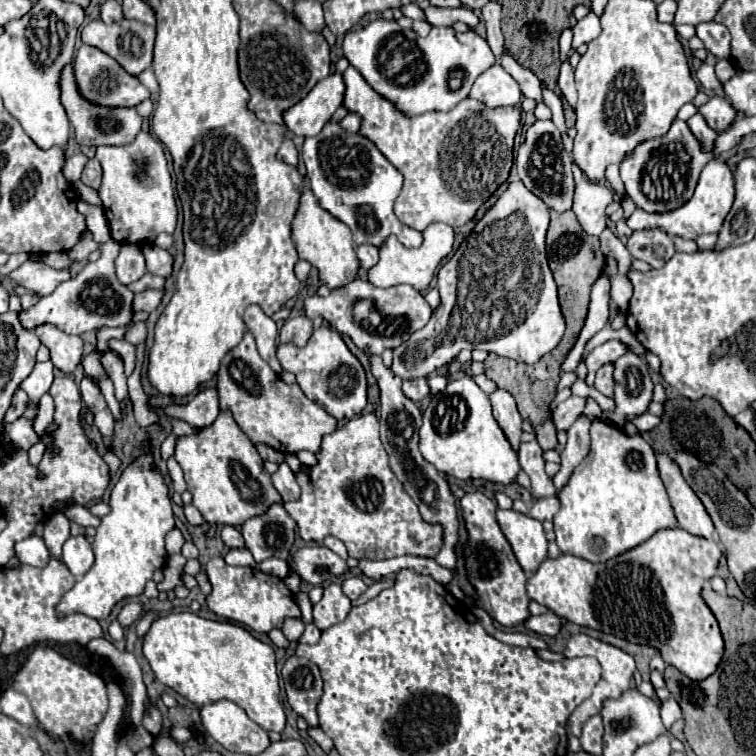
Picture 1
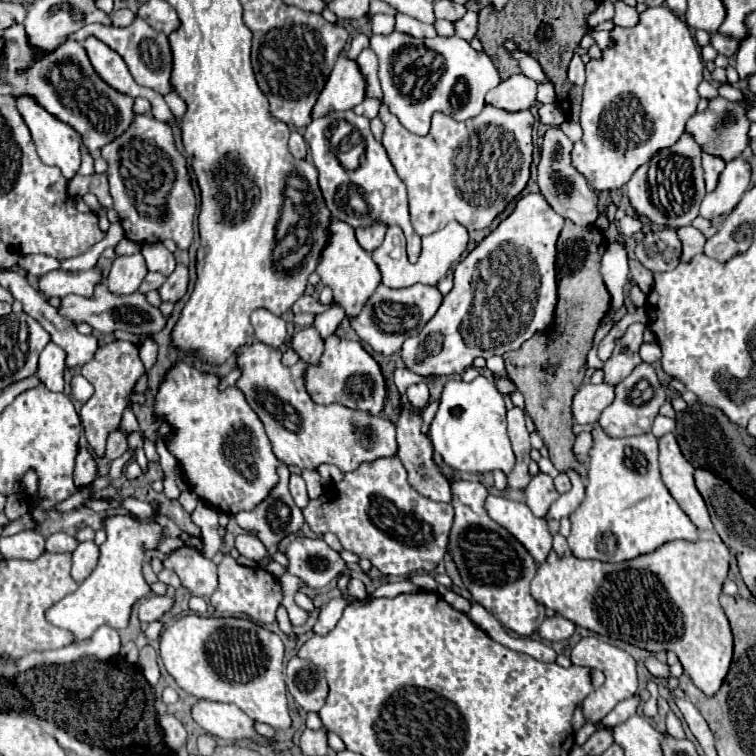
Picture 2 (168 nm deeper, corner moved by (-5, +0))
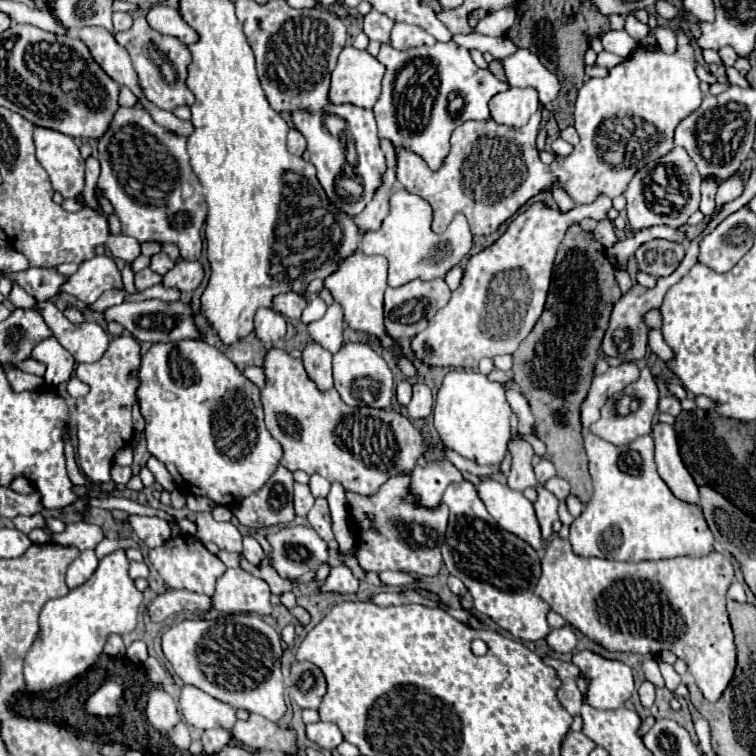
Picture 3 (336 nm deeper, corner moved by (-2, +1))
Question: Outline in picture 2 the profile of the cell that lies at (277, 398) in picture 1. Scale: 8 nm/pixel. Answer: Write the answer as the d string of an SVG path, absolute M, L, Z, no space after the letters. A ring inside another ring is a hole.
M264 343L244 345L236 353L238 353L238 367L242 369L242 377L236 383L236 387L244 391L246 401L258 413L272 441L272 449L282 463L296 465L300 469L318 469L322 463L330 463L330 465L336 465L342 473L348 473L348 471L358 469L362 463L372 463L380 457L394 457L398 453L396 425L392 421L366 413L366 411L348 409L340 403L330 403L330 405L316 403L304 385L304 375L306 375L308 365L302 359L296 365L286 367L282 363L282 351L268 347Z

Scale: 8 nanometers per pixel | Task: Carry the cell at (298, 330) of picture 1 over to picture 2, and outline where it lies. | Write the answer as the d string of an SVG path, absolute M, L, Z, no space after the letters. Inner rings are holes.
M306 327L306 329L300 329L292 337L292 349L300 355L302 361L306 361L310 365L318 365L322 353L324 353L324 341L320 339L320 335L314 327Z

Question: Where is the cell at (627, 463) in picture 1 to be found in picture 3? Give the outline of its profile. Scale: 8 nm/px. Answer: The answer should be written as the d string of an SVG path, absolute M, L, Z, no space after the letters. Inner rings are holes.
M589 432L585 434L585 450L589 458L589 474L593 480L593 496L589 504L583 508L581 516L577 516L571 524L569 542L577 556L641 562L641 560L661 560L675 556L705 556L713 550L713 534L707 528L701 508L677 500L657 474L653 460L653 438L649 434L633 440L625 448L619 448Z

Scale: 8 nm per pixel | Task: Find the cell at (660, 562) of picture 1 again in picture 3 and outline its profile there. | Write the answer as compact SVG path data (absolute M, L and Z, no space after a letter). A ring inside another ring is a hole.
M553 536L551 544L545 548L541 570L543 574L535 586L535 594L543 598L551 610L561 614L567 624L613 652L655 654L669 650L685 660L687 670L695 678L705 700L717 702L721 698L735 670L735 642L725 610L725 592L733 580L733 566L721 552L699 558L677 556L651 562L615 562L577 556L573 554L569 540Z

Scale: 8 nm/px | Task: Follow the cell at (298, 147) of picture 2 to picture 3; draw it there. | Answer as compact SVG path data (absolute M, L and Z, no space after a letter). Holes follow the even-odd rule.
M291 130L289 132L289 136L287 136L287 148L289 148L289 152L291 154L295 154L295 156L301 156L303 154L303 150L305 150L305 138L303 138L303 134L299 132L299 130Z

